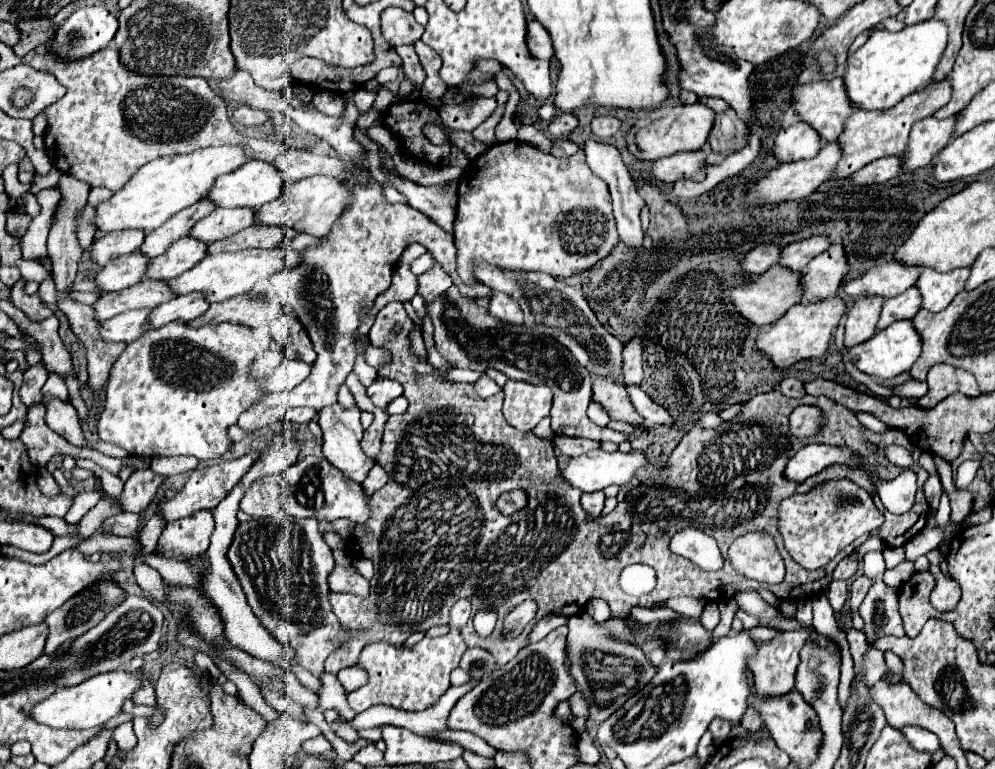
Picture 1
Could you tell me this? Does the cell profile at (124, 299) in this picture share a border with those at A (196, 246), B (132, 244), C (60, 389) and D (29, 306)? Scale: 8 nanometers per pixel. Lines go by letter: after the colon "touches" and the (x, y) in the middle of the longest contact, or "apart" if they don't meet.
A: touches (157, 279)
B: apart
C: apart
D: apart

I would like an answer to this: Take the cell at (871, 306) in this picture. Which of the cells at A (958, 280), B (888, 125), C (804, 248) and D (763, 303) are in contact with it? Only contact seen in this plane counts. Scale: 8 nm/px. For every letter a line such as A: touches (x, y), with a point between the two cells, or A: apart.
A: apart
B: apart
C: apart
D: apart

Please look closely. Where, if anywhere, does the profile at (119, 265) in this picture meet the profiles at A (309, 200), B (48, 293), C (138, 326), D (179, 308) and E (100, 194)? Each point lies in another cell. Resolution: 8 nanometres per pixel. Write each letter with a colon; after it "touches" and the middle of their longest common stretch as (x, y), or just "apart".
A: apart
B: apart
C: apart
D: apart
E: apart

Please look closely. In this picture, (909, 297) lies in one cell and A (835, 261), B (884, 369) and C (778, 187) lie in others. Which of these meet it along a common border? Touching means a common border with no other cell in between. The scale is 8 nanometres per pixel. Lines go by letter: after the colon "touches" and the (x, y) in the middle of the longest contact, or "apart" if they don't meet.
A: apart
B: touches (894, 322)
C: apart

